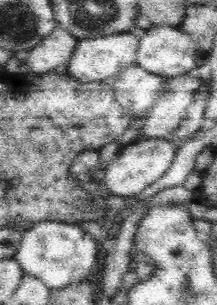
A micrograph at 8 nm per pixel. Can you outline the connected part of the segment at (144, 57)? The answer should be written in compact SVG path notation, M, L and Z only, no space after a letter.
M166 25L153 26L140 37L136 64L166 79L188 74L200 64L188 34Z

